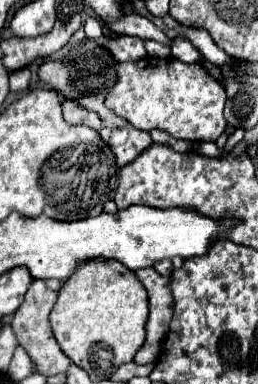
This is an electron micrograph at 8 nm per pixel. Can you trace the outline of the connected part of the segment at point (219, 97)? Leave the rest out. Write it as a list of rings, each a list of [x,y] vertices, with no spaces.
[[[144,57],[140,61],[118,63],[116,69],[118,69],[118,81],[106,95],[106,107],[116,111],[126,121],[130,121],[134,127],[144,129],[144,131],[160,129],[160,131],[166,131],[172,137],[184,139],[184,141],[216,141],[224,133],[224,129],[226,129],[226,119],[224,119],[226,91],[200,63],[184,63],[174,57],[166,57],[166,59]]]

